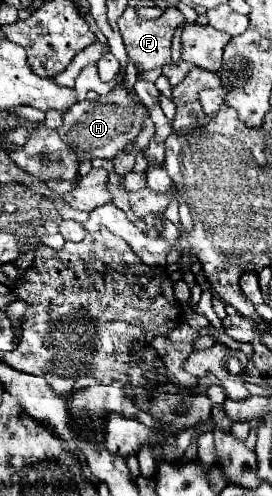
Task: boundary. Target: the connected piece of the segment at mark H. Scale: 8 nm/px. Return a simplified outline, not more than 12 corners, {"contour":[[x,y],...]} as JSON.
{"contour":[[119,82],[57,132],[79,160],[113,158],[149,110]]}

